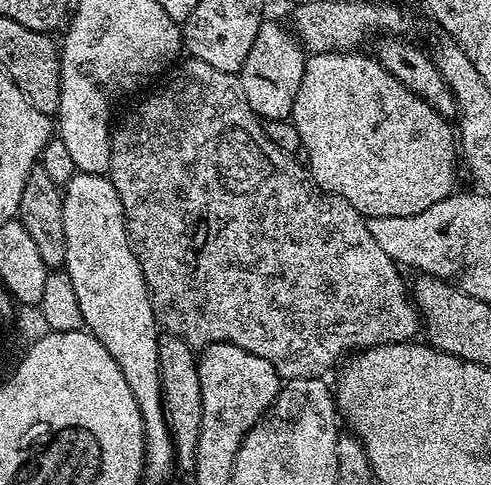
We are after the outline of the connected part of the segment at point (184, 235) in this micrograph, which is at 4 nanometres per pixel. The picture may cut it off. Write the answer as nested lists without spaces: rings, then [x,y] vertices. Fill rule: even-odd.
[[[192,57],[186,58],[186,63],[180,64],[181,72],[166,85],[162,91],[157,91],[154,95],[149,95],[121,124],[112,128],[111,134],[111,165],[107,172],[107,177],[115,185],[119,201],[123,205],[123,213],[125,214],[125,228],[129,230],[129,244],[135,253],[135,257],[139,261],[139,269],[143,269],[143,277],[145,284],[149,290],[149,300],[151,301],[151,309],[157,318],[157,326],[162,332],[170,335],[178,335],[183,341],[187,341],[195,349],[204,349],[211,343],[230,343],[231,345],[239,345],[239,349],[247,349],[249,353],[255,353],[255,357],[263,357],[263,361],[271,361],[271,365],[276,369],[277,374],[282,380],[288,381],[298,379],[299,377],[321,377],[329,371],[333,366],[336,368],[350,353],[356,353],[365,350],[367,347],[378,347],[379,345],[387,345],[388,343],[407,343],[414,338],[413,335],[422,330],[423,320],[417,314],[417,306],[414,305],[411,298],[410,288],[407,286],[407,279],[401,276],[402,268],[393,261],[387,253],[383,253],[382,247],[378,246],[378,242],[371,237],[371,232],[366,223],[366,216],[360,215],[356,209],[348,203],[343,197],[338,195],[330,195],[318,187],[313,176],[309,173],[309,168],[304,162],[296,163],[298,160],[292,155],[283,153],[283,149],[271,145],[271,141],[267,141],[267,133],[263,133],[261,128],[262,120],[251,109],[251,105],[247,105],[247,97],[243,97],[243,85],[237,75],[231,73],[223,73],[223,69],[214,69],[212,65],[207,65],[207,61],[199,61]]]

